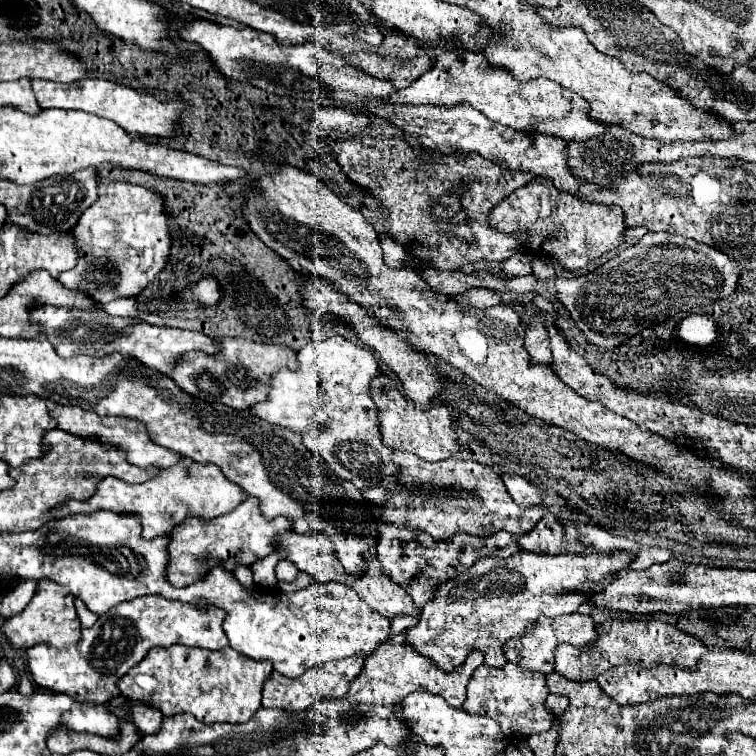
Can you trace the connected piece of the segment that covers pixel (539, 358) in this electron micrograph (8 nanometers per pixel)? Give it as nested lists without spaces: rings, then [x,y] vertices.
[[[530,317],[524,325],[524,349],[530,355],[530,363],[552,367],[554,357],[550,351],[550,337],[542,317]]]

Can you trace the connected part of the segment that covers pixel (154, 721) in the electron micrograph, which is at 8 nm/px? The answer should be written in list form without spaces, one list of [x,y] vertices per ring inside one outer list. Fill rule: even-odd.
[[[134,703],[134,705],[130,707],[130,711],[132,711],[132,715],[130,715],[132,723],[134,723],[144,735],[150,735],[150,733],[158,731],[158,727],[162,725],[162,715],[158,715],[158,711],[154,711],[152,707],[146,707],[146,705],[142,705],[142,703]]]

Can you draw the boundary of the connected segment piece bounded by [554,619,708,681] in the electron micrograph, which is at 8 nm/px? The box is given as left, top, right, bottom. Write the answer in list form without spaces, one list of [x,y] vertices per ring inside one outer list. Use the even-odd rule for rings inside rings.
[[[612,619],[596,627],[596,641],[590,647],[572,647],[560,645],[554,651],[556,673],[562,673],[570,681],[586,681],[596,679],[602,671],[608,671],[620,663],[636,663],[640,661],[644,667],[654,665],[678,665],[678,667],[696,667],[698,659],[708,651],[698,643],[698,639],[690,639],[690,635],[682,635],[676,627],[662,623],[658,619]]]

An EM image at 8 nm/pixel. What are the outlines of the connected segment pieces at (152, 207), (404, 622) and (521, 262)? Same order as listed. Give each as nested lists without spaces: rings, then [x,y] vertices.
[[[110,183],[70,233],[76,237],[78,265],[62,271],[58,281],[70,291],[88,295],[98,307],[112,299],[136,297],[164,269],[172,245],[160,195],[132,183]]]
[[[396,615],[394,619],[390,619],[390,637],[398,635],[410,627],[414,627],[418,623],[418,615],[416,617],[408,617],[408,615]]]
[[[516,253],[512,255],[510,259],[506,259],[506,263],[502,263],[502,273],[506,275],[530,275],[532,273],[532,267],[530,267],[532,259],[528,255],[522,255],[522,253]]]

